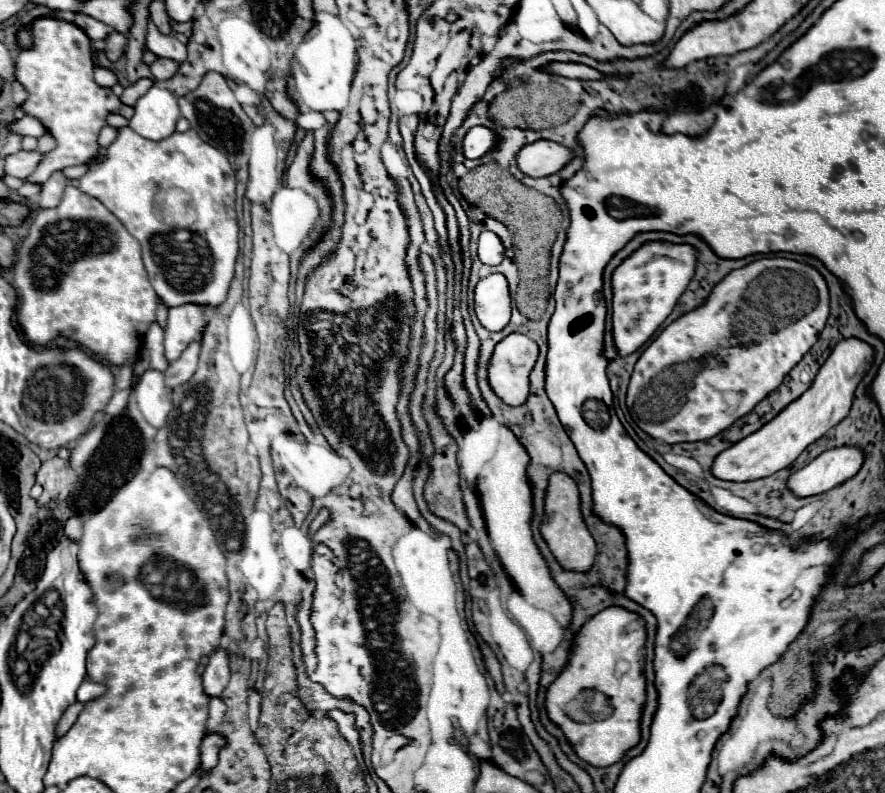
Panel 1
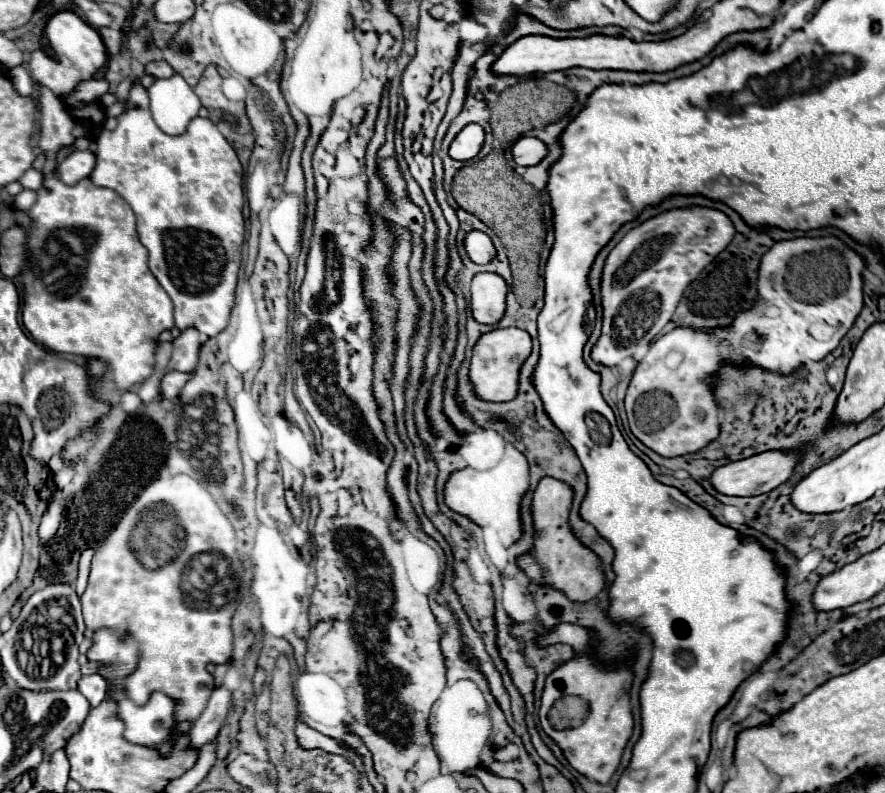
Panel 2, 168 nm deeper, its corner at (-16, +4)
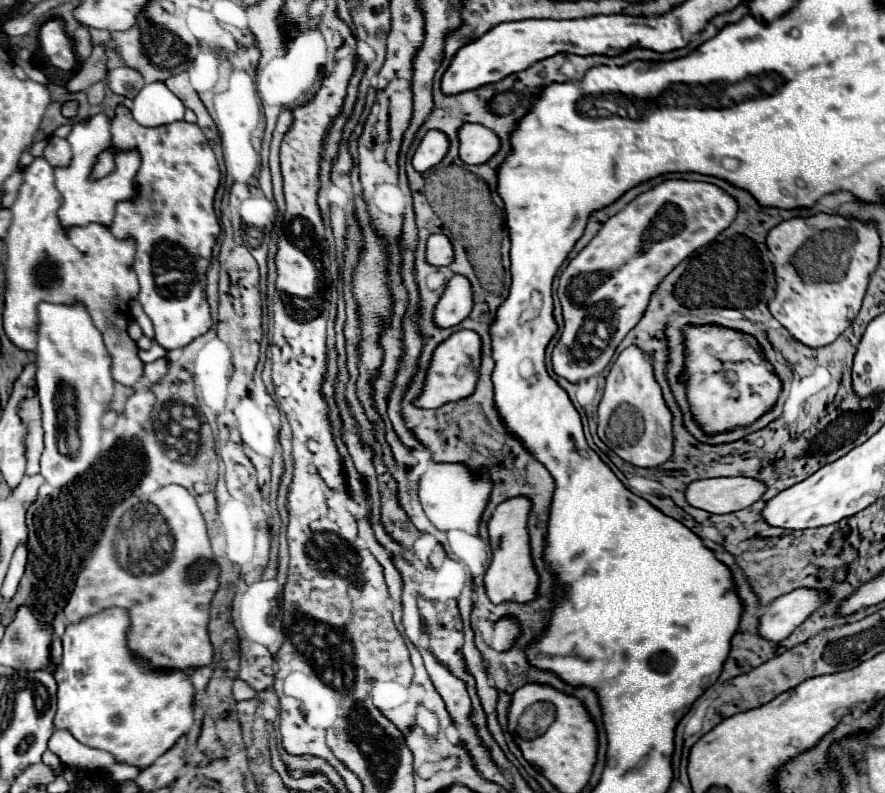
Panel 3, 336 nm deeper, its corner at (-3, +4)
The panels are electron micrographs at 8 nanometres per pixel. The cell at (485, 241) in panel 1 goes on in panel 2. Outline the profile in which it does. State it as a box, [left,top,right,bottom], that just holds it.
[466,230,496,264]

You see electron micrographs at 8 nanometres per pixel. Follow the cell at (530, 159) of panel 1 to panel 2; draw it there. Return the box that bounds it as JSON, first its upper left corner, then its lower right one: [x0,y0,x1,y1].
[512,138,548,166]

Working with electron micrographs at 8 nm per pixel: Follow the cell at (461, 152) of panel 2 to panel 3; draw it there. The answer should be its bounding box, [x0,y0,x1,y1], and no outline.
[411,130,449,172]

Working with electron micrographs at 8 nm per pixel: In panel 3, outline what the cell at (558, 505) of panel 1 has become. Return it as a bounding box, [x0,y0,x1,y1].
[483,496,539,604]

